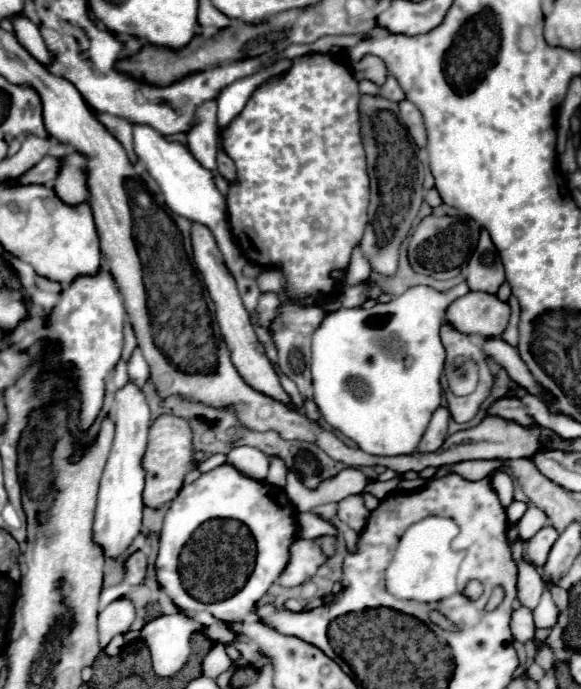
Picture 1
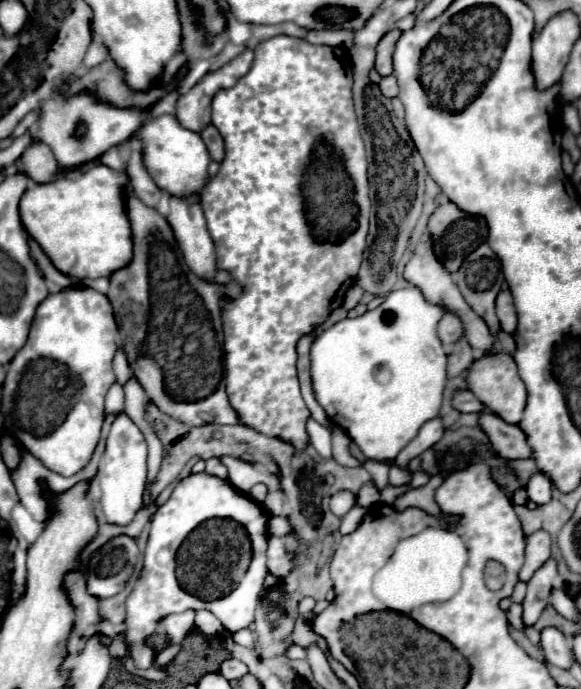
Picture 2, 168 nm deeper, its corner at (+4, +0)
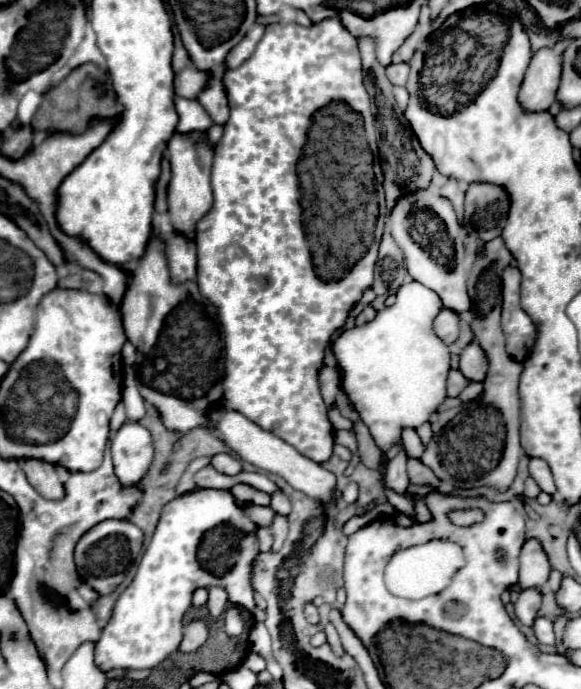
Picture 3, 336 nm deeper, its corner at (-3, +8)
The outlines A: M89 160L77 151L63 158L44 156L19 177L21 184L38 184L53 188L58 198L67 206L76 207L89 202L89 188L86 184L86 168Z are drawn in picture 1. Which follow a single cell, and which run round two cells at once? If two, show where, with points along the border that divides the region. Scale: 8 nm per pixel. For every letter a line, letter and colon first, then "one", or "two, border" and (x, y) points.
A: two, border (61, 158), (59, 172), (52, 183), (53, 187)

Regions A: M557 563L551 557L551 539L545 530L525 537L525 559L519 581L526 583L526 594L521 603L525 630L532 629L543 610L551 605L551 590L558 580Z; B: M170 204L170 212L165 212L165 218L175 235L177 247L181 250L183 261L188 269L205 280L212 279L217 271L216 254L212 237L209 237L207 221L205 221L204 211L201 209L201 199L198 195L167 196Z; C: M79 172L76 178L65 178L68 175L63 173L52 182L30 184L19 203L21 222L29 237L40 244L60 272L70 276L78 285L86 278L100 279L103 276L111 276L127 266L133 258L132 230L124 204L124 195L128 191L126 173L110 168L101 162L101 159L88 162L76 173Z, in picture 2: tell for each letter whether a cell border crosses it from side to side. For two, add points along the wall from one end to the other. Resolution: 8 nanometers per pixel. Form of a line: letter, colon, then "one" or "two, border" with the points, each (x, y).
A: two, border (550, 556), (537, 570), (527, 583)
B: one
C: one

